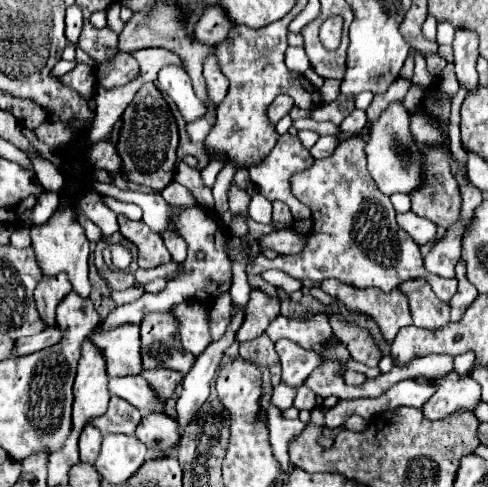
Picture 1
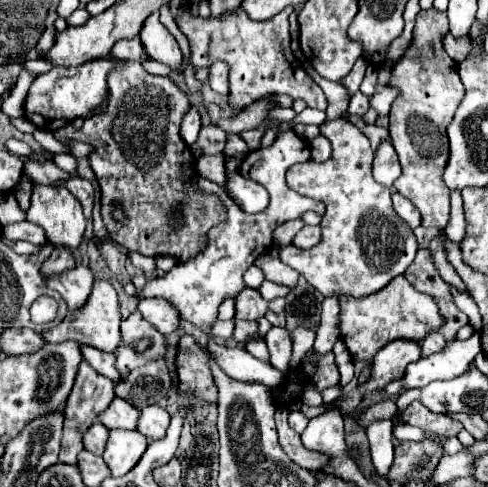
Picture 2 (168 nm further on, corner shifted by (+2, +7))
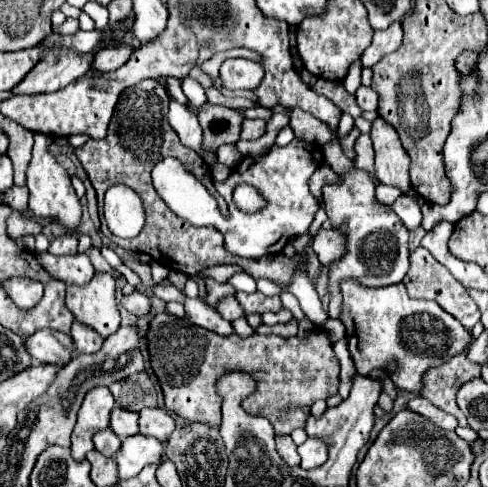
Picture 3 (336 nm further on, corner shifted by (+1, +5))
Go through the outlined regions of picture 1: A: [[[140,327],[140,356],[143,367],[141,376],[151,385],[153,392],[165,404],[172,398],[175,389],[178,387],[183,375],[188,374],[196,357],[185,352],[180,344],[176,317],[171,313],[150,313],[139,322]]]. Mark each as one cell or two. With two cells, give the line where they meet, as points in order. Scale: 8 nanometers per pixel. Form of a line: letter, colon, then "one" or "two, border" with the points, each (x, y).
A: two, border (143, 370), (158, 366), (167, 367), (176, 369), (182, 375)

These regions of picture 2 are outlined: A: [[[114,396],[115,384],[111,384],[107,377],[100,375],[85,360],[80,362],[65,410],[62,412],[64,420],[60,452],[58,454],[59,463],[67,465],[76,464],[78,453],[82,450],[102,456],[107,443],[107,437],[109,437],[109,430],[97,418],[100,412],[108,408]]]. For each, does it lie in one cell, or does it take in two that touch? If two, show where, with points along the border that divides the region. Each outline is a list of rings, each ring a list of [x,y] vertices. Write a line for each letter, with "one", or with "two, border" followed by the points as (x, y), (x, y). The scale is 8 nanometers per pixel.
A: two, border (97, 420), (83, 433), (82, 445), (84, 449)

